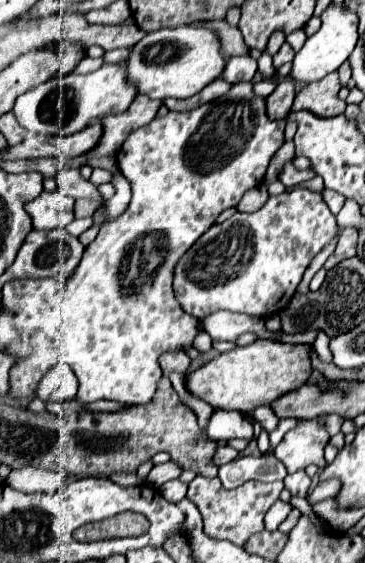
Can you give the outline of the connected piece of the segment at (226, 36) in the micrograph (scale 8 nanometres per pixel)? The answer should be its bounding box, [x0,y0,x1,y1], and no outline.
[200,20,248,56]

